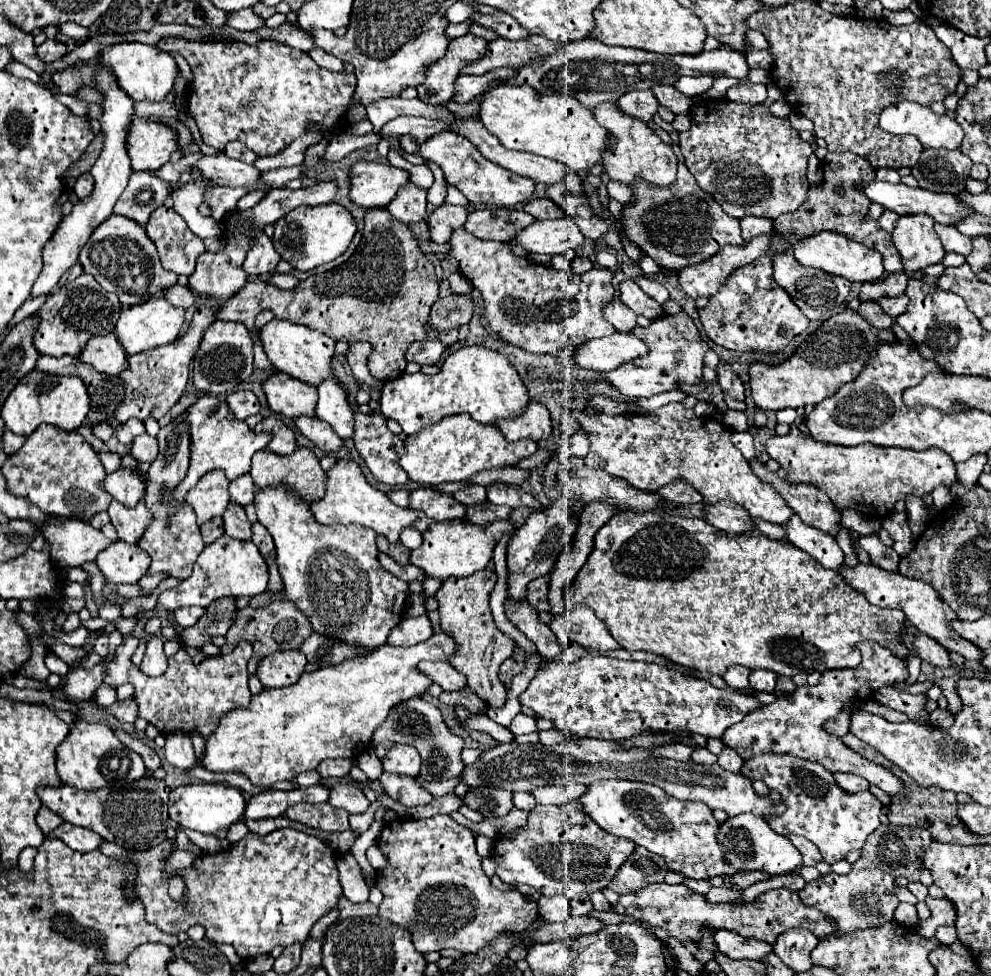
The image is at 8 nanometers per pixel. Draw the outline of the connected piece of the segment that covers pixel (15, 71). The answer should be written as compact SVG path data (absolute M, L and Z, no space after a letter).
M10 61L10 63L6 65L6 71L10 71L10 73L12 73L12 75L16 75L16 77L28 77L30 81L42 83L42 77L40 77L36 71L28 69L26 65L22 65L22 63L18 63L18 61Z

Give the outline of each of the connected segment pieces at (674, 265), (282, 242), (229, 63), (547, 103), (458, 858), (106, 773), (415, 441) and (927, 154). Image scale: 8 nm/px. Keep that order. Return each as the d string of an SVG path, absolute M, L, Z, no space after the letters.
M678 163L678 183L674 187L666 187L666 191L646 191L646 187L634 187L636 203L632 207L624 209L622 225L626 229L626 235L648 255L652 257L660 267L664 269L684 269L688 265L704 263L706 259L714 257L722 247L726 245L744 245L742 229L736 219L730 219L718 203L714 203L714 197L706 195L692 177L692 173L686 169L684 163Z
M328 203L318 207L302 205L276 221L272 241L274 241L274 249L282 255L282 259L292 263L294 269L310 271L346 253L352 237L356 235L356 229L358 229L356 219L344 205L338 205L338 203Z
M162 37L156 43L162 51L180 53L190 63L194 71L194 81L190 85L188 113L196 119L202 139L206 145L224 149L230 141L240 141L250 147L256 155L276 155L294 139L302 137L310 125L320 125L322 129L336 129L346 113L356 91L356 77L348 73L332 73L314 63L314 59L278 41L260 41L256 45L246 45L242 41L186 41L180 37Z
M500 85L488 91L480 107L480 121L506 149L530 151L562 161L574 173L582 173L600 163L608 143L608 131L598 125L592 111L584 109L578 99L564 95L540 97L526 85Z
M434 815L430 819L396 819L382 829L378 847L386 855L388 863L378 871L376 887L382 891L384 901L380 905L380 917L404 927L412 935L412 943L420 953L456 949L460 953L478 953L490 945L498 935L514 931L526 931L538 919L536 901L526 899L518 891L498 891L492 887L490 877L482 869L482 857L476 851L476 837L464 825L458 825L448 815Z
M84 721L74 723L74 727L70 729L70 735L58 747L56 769L62 783L84 791L96 791L100 787L130 785L146 775L142 757L130 751L124 743L120 743L118 737L106 725L92 725Z
M462 413L450 415L442 419L442 423L434 423L414 435L408 435L404 447L406 455L400 459L400 465L420 487L438 487L450 481L466 481L474 473L492 467L514 467L518 465L518 461L530 457L538 449L534 441L508 443L498 427L476 423L474 419L470 419L470 415Z
M924 149L918 163L912 167L916 179L936 179L942 185L942 193L964 193L970 179L972 161L962 151L950 149Z

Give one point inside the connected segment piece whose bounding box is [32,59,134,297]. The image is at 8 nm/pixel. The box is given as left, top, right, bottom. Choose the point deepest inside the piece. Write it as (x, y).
(111, 172)

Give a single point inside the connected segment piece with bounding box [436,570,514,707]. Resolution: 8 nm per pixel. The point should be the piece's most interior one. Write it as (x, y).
(462, 601)

